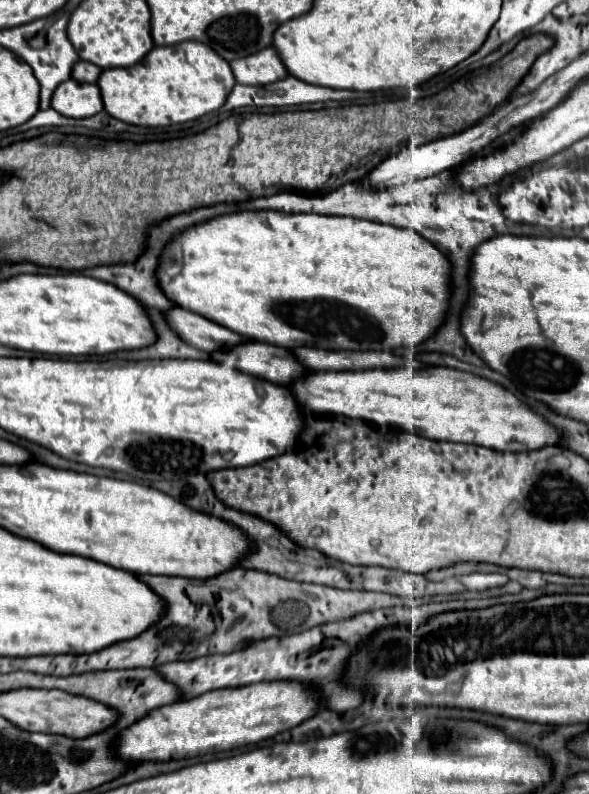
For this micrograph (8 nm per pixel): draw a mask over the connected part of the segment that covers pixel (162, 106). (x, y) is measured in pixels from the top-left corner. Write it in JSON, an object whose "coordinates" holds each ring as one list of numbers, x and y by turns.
{"coordinates":[[182,41,176,47,154,47,146,59,126,69,104,69,98,79,104,109,126,123,162,127,186,123,226,103,236,79,228,61,200,41]]}

